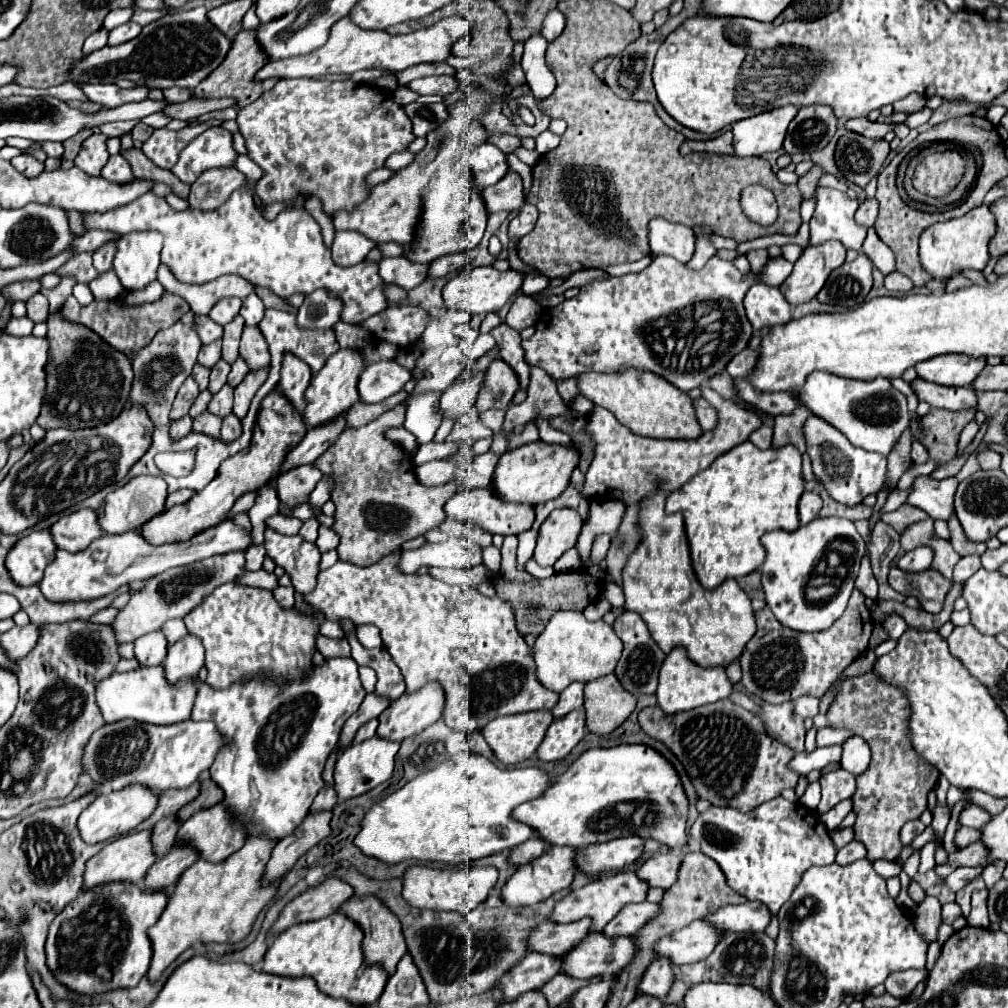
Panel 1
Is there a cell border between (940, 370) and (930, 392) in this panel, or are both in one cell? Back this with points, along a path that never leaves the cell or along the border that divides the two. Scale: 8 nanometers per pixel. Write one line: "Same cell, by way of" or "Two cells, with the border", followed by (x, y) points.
Two cells, with the border (918, 378), (924, 379), (924, 381), (929, 381), (930, 383), (937, 383), (938, 385), (952, 387), (971, 386)

